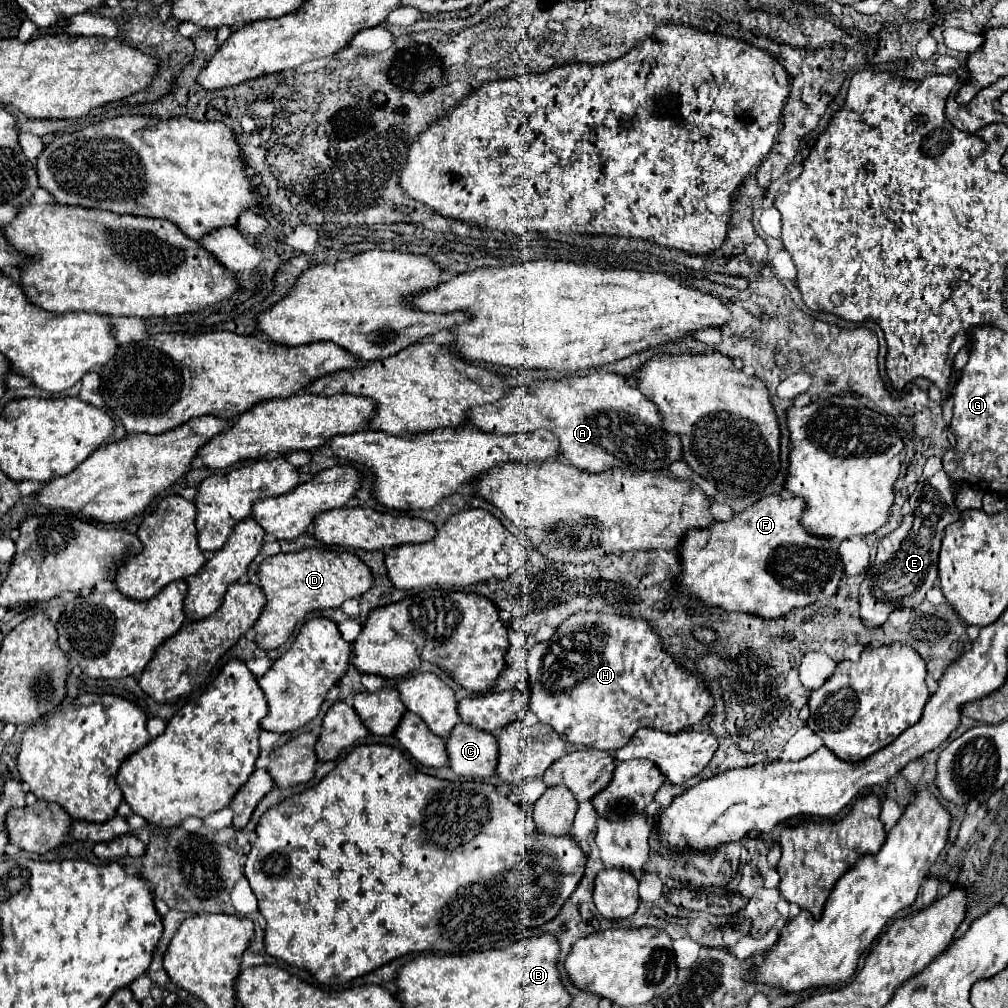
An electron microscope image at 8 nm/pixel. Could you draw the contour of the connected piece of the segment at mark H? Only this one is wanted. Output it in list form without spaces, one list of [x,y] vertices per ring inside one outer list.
[[[577,613],[571,615],[563,625],[559,625],[557,633],[543,643],[537,643],[527,657],[527,673],[529,673],[529,707],[531,711],[539,717],[541,723],[551,725],[565,741],[575,743],[575,745],[585,745],[585,747],[595,747],[601,751],[615,751],[619,747],[623,747],[633,733],[639,727],[653,727],[659,731],[667,731],[667,733],[677,733],[683,731],[685,727],[701,721],[713,707],[713,699],[709,695],[709,691],[705,689],[705,685],[701,683],[699,677],[687,673],[687,669],[683,665],[679,665],[671,655],[667,655],[657,639],[657,635],[651,631],[651,627],[647,625],[647,621],[643,619],[631,619],[631,617],[619,617],[619,615],[605,615],[605,613]]]

